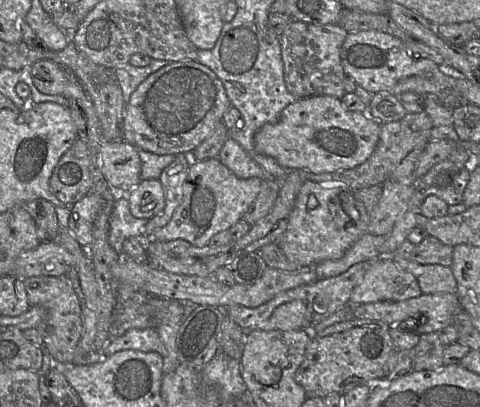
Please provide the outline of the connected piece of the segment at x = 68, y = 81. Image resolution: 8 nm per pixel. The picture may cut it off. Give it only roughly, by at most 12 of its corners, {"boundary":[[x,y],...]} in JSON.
{"boundary":[[50,60],[31,66],[37,89],[66,98],[84,96],[79,79]]}

